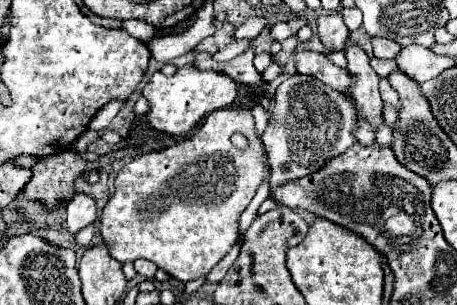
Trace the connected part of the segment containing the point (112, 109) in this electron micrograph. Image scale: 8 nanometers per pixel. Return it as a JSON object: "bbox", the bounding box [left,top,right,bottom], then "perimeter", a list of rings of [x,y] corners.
{"bbox":[88,100,123,131],"perimeter":[[[113,100],[102,107],[91,120],[88,129],[99,131],[102,129],[107,129],[113,120],[113,118],[118,114],[121,107],[123,106],[123,100]]]}

